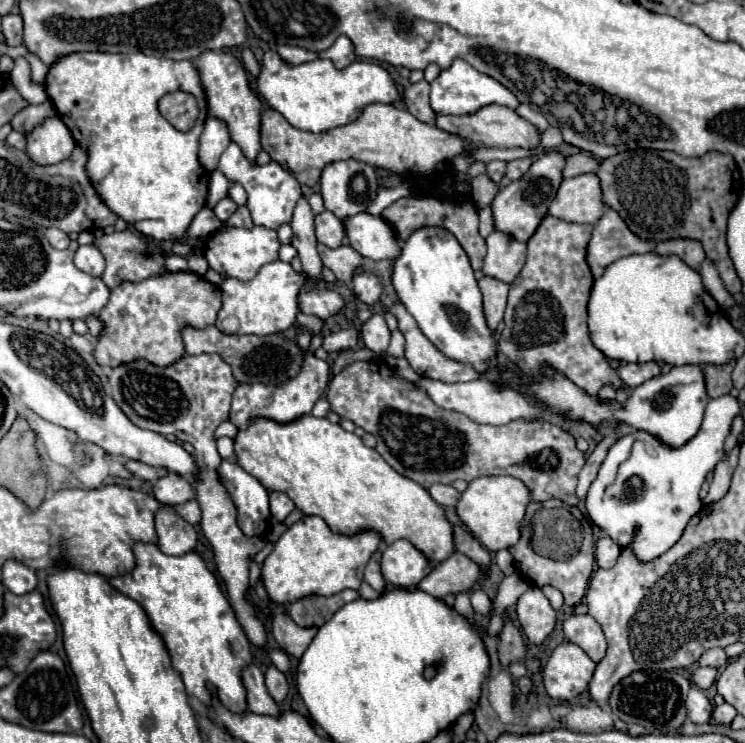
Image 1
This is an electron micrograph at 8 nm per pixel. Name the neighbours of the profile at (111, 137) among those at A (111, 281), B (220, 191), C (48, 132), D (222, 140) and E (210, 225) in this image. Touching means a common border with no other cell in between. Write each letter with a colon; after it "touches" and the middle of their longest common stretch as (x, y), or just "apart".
A: touches (143, 236)
B: touches (207, 189)
C: touches (67, 128)
D: touches (198, 148)
E: touches (192, 219)

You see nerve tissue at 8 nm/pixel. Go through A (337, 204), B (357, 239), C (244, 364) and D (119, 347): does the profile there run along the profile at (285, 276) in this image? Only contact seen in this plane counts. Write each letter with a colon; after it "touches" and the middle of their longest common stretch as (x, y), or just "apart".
A: apart
B: apart
C: touches (242, 334)
D: touches (221, 305)

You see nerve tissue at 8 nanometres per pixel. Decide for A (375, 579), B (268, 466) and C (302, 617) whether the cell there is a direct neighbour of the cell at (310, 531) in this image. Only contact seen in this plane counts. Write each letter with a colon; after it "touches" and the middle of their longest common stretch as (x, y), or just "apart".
A: touches (368, 561)
B: touches (342, 533)
C: touches (323, 595)

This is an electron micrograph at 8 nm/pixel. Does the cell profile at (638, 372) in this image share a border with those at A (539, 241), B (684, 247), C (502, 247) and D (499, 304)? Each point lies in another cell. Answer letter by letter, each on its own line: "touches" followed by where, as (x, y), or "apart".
A: touches (622, 379)
B: apart
C: apart
D: apart

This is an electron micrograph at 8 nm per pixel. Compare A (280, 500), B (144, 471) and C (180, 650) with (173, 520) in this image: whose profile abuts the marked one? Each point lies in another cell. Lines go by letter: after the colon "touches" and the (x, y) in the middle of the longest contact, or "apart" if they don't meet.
A: apart
B: apart
C: touches (172, 555)

